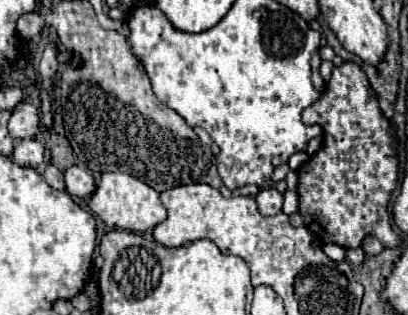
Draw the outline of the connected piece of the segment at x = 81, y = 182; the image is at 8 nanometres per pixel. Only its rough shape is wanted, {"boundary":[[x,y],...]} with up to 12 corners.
{"boundary":[[84,166],[64,170],[66,192],[86,198],[96,182]]}

